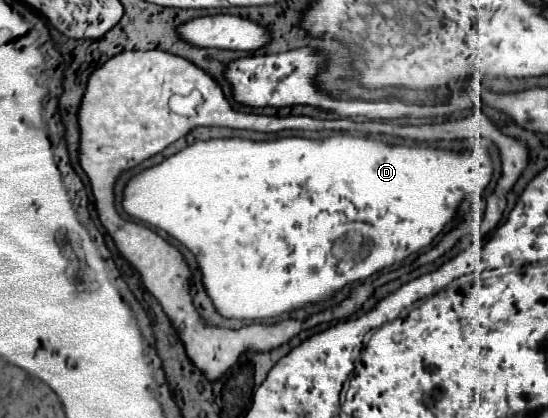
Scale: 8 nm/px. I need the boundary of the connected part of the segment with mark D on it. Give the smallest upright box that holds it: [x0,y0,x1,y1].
[123,132,493,320]

